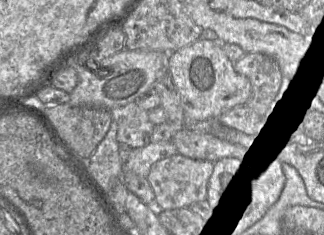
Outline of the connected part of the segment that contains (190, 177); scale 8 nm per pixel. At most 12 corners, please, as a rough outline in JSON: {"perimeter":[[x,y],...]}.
{"perimeter":[[175,154],[147,179],[157,215],[208,194],[209,160]]}

